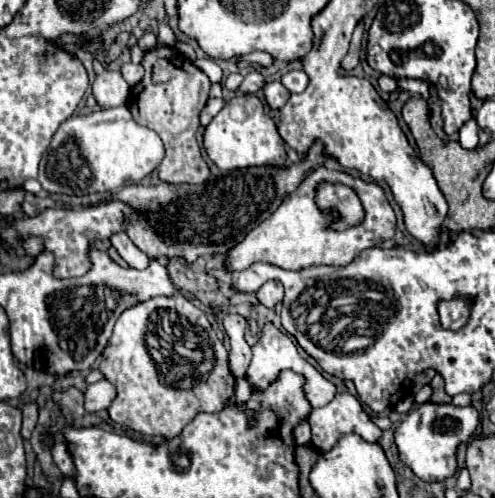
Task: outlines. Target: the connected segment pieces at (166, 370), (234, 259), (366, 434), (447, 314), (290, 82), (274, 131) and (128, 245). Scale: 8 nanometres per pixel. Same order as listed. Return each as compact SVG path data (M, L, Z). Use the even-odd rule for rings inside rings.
M158 296L124 310L104 348L100 372L118 392L108 408L110 418L144 436L178 436L198 412L220 412L234 396L234 376L228 368L228 352L212 330L206 314L184 296Z
M318 168L310 172L304 182L280 204L280 208L256 226L244 242L240 242L228 258L228 270L244 270L254 262L268 262L280 266L284 270L300 270L314 264L328 264L328 266L348 266L362 250L374 248L384 240L394 238L396 232L396 214L388 204L384 190L374 182L356 180L346 172L332 172L326 168ZM322 182L340 182L356 192L364 208L364 220L358 226L346 230L332 230L332 210L320 210L316 204L316 188Z
M336 394L332 402L310 412L312 446L328 452L340 434L358 434L368 442L376 442L382 430L368 418L362 404L352 394Z
M450 300L450 302L440 302L438 306L440 312L440 322L448 330L460 330L468 322L468 300Z
M290 70L290 72L286 72L286 74L280 78L280 82L282 82L292 94L298 94L298 92L302 92L302 90L306 88L308 76L306 76L304 70Z
M236 94L222 112L206 126L204 146L220 170L240 170L250 166L278 166L286 162L286 144L270 116L264 114L262 102L252 94Z
M116 232L116 236L110 238L112 246L118 250L118 254L132 266L138 270L144 270L148 266L148 256L144 256L144 252L140 252L136 248L136 244L132 244L132 240L124 234L124 232Z

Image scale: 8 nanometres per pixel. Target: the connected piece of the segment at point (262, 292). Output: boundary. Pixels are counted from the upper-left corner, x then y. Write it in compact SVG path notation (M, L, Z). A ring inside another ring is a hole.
M268 280L258 292L256 292L258 300L268 306L268 308L274 308L278 302L282 302L282 296L284 296L284 288L278 280Z

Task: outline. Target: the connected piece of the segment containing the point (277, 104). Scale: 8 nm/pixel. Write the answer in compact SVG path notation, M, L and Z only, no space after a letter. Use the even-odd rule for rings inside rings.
M268 82L264 86L264 96L266 96L266 102L272 110L280 110L288 102L290 92L280 82Z

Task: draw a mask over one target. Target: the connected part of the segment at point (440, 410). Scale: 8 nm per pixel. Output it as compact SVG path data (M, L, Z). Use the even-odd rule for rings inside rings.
M426 402L412 412L400 422L400 426L394 430L394 444L398 448L400 460L420 478L426 482L444 482L450 476L456 474L458 462L456 462L456 452L458 446L468 442L478 428L478 412L476 408L458 408L454 404L436 404L436 402Z

